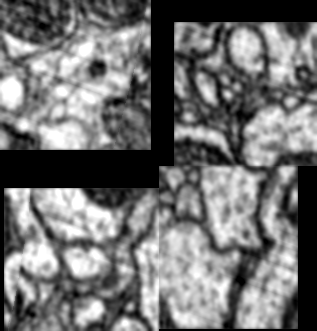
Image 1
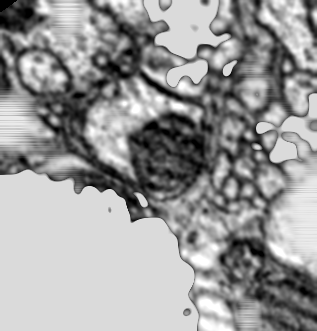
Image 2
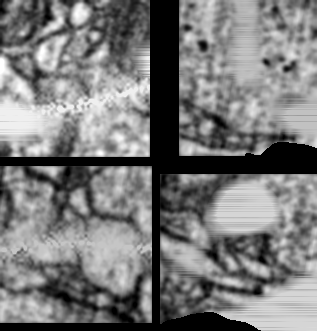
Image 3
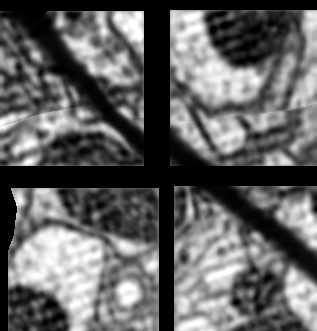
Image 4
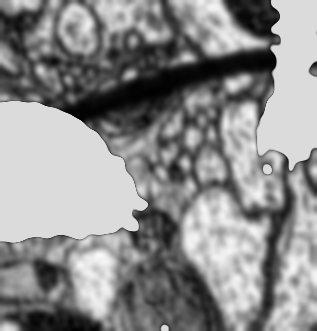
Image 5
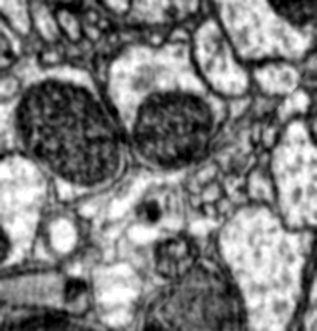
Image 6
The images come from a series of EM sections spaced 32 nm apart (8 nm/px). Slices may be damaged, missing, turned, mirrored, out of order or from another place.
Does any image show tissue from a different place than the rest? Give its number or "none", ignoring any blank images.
3

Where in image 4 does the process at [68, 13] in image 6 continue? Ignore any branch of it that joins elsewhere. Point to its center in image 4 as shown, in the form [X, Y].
[55, 83]

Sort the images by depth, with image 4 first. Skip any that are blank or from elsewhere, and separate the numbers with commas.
4, 5, 2, 1, 6

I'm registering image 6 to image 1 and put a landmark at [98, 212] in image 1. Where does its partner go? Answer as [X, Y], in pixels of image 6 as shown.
[286, 27]

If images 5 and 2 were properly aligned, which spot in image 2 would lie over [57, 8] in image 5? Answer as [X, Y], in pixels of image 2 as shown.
[14, 63]

